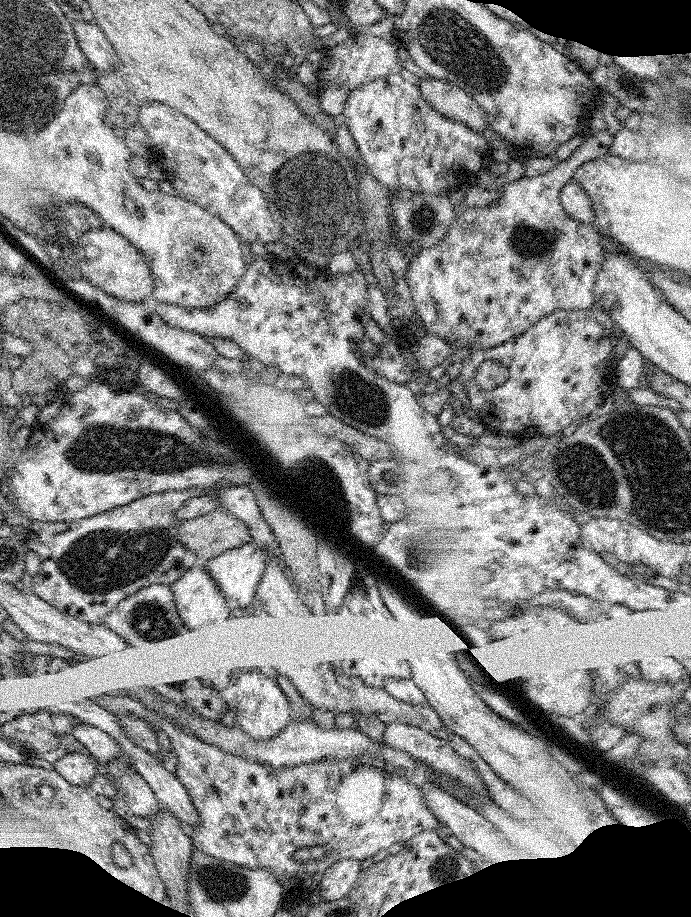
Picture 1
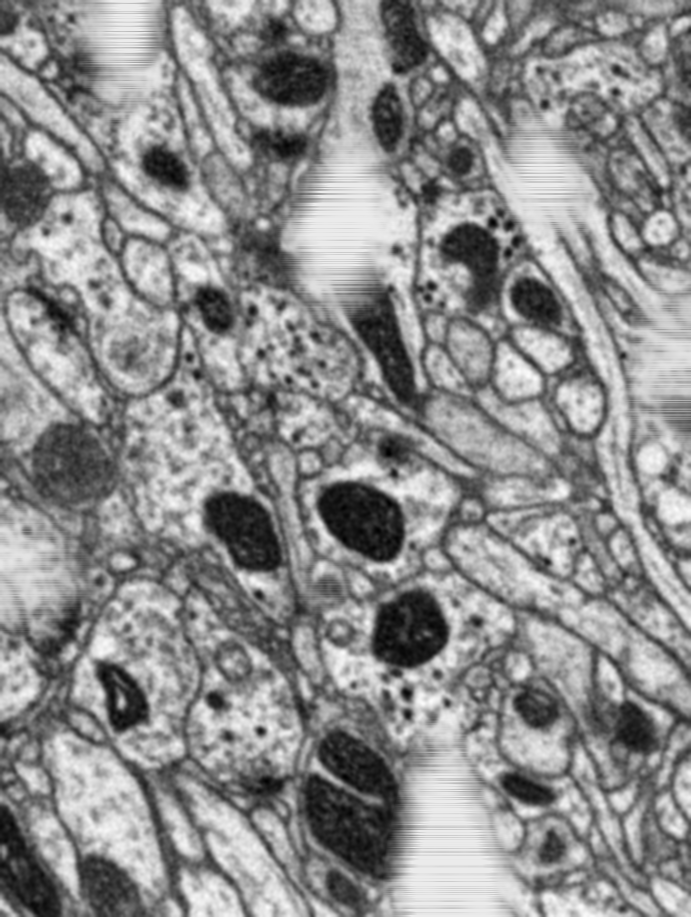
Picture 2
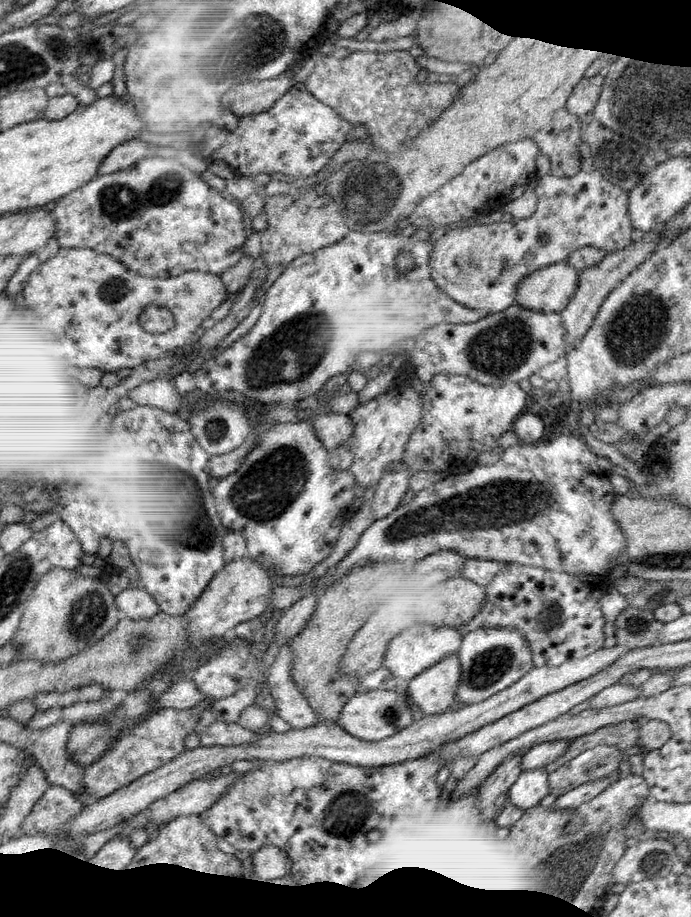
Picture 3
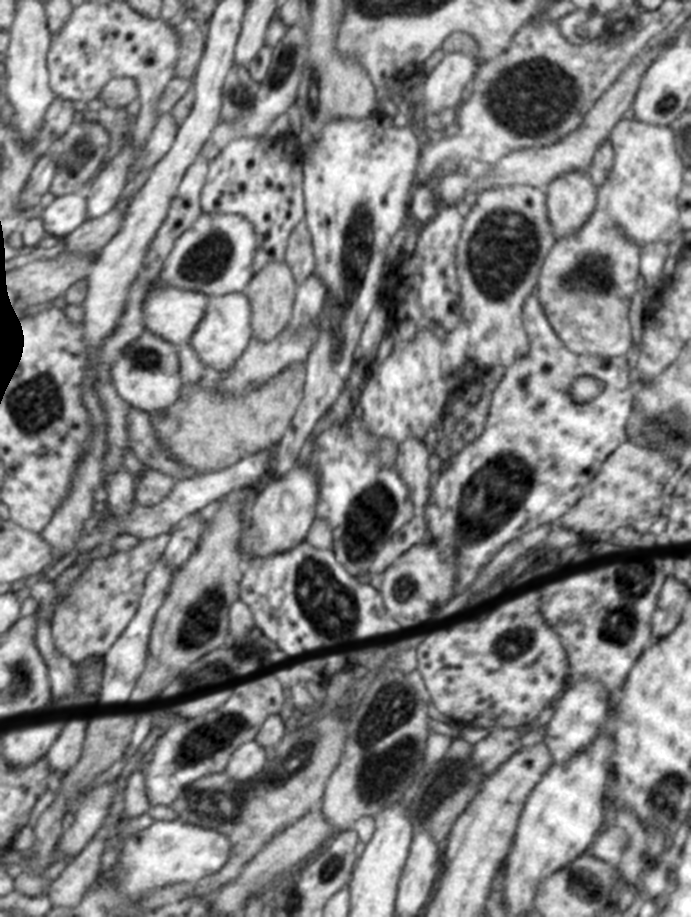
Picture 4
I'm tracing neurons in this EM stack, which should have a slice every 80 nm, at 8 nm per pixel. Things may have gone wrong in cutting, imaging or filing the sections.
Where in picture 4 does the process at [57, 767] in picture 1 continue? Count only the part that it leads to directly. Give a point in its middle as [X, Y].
[64, 216]

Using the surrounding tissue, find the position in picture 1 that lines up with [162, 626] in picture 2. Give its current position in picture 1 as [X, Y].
[462, 302]

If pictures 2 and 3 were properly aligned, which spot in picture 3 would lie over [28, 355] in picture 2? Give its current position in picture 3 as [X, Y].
[478, 159]

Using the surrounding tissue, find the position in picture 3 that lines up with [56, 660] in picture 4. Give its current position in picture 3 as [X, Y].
[85, 783]

